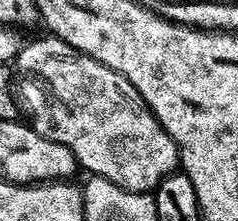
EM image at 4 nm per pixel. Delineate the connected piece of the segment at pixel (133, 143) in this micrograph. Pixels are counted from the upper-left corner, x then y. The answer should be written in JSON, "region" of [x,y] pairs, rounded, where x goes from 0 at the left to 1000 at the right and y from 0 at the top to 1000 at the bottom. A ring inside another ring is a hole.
{"region":[[[189,163],[160,186],[193,253],[160,330],[176,344],[176,421],[244,516],[168,516],[134,548],[143,588],[286,665],[366,787],[471,810],[471,828],[559,873],[660,855],[710,783],[752,760],[748,670],[706,593],[672,575],[588,412],[471,303],[265,204],[235,163]]]}

